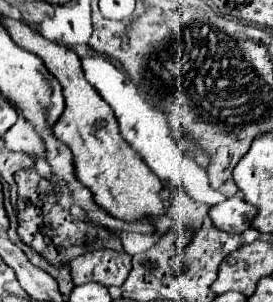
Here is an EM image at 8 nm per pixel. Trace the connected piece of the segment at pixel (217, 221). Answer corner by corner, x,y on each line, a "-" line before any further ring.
233,196
233,198
227,198
225,202
217,204
211,208
211,218
213,218
213,224
225,232
245,232
253,218
257,216
257,208
243,202
243,198
239,196

